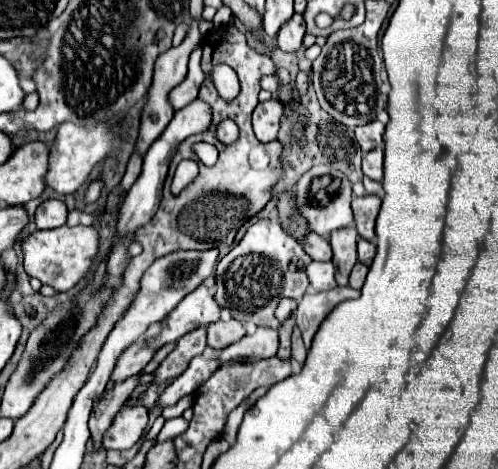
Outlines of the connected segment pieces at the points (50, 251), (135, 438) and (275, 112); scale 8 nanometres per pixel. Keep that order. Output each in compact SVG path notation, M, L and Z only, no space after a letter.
M61 226L53 230L35 230L33 234L21 240L21 248L23 248L23 266L29 276L41 280L41 284L55 288L57 292L67 292L89 270L99 248L99 234L93 226L75 226L75 228Z
M137 404L133 408L123 408L115 416L111 428L105 432L103 446L107 450L131 448L135 442L139 442L143 438L143 430L147 426L147 414L149 414L149 410L141 404Z
M277 98L259 102L259 106L253 112L253 130L261 142L271 142L277 138L281 114L283 114L283 104Z

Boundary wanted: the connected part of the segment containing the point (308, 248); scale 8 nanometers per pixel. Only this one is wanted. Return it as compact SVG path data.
M309 232L303 240L303 248L305 252L313 258L313 260L331 260L331 246L327 240L323 240L321 236L317 236L315 232Z

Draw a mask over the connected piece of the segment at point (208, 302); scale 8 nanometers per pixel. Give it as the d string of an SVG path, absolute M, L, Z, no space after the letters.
M201 284L187 298L183 298L183 302L179 302L175 310L171 310L171 316L167 316L167 320L159 322L161 328L157 334L147 336L147 346L159 350L163 344L175 342L177 338L199 326L209 326L211 322L217 322L219 312L221 306Z

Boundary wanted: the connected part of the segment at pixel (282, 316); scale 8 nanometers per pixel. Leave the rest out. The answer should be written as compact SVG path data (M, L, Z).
M283 298L283 300L279 302L277 310L275 310L275 316L283 322L283 320L287 320L287 318L293 314L293 310L295 310L295 308L297 308L295 300L291 300L291 298Z

